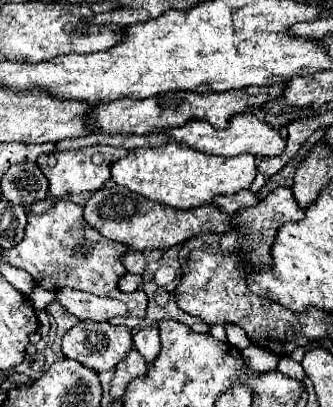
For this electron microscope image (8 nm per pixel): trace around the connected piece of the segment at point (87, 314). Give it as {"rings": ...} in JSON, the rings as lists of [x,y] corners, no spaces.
{"rings":[[[64,289],[56,293],[56,301],[72,315],[76,315],[80,321],[108,321],[116,315],[126,315],[126,307],[118,299],[110,297],[98,297],[86,291],[76,289]]]}

